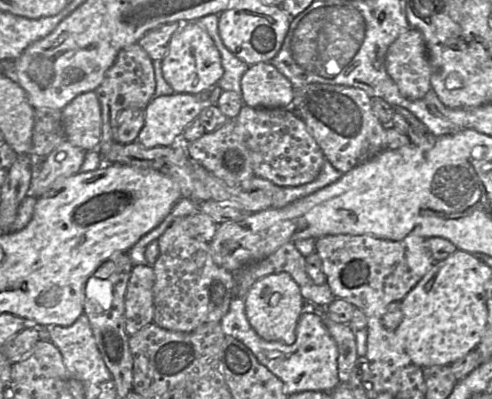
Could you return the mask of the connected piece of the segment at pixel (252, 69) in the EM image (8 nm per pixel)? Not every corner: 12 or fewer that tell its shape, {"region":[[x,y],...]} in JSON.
{"region":[[271,62],[249,66],[242,100],[289,108],[295,88]]}

